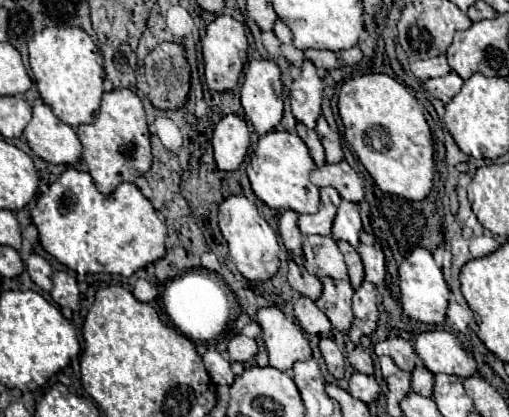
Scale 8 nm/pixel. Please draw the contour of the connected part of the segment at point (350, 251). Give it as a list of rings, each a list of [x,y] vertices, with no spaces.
[[[344,240],[338,242],[338,248],[340,248],[340,252],[342,252],[344,258],[346,258],[346,266],[348,266],[348,274],[350,274],[352,288],[358,290],[360,284],[362,284],[362,280],[364,280],[364,268],[362,268],[360,254],[356,252],[356,248],[352,248],[352,246],[346,244]]]

